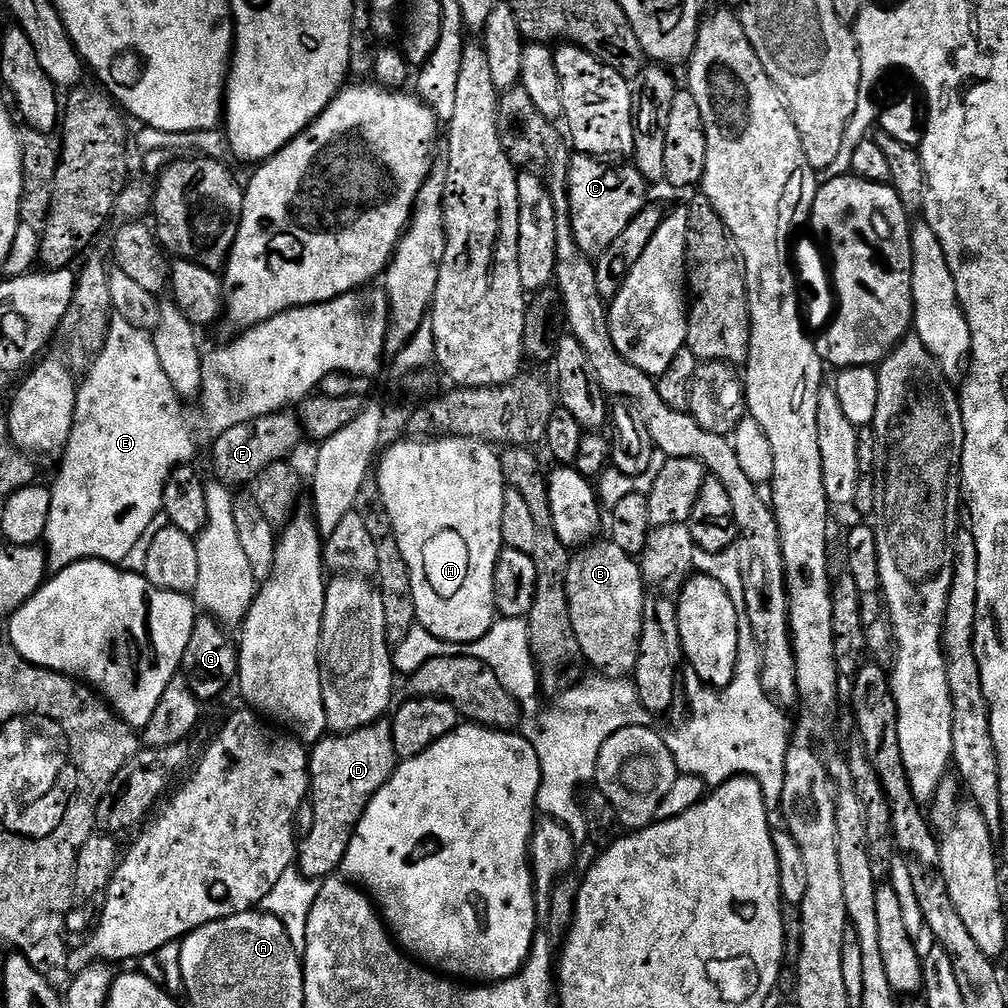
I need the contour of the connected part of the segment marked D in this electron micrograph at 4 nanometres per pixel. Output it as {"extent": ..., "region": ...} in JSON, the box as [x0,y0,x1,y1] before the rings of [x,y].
{"extent":[298,719,398,878],"region":[[[379,719],[353,732],[328,734],[313,743],[308,757],[308,783],[312,829],[302,844],[312,852],[301,851],[298,868],[309,878],[328,878],[339,869],[344,852],[350,846],[358,822],[374,794],[396,771],[398,757],[395,752],[392,725]]]}

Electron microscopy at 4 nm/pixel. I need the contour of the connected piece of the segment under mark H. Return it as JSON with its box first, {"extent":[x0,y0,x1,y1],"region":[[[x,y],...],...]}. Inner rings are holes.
{"extent":[378,436,504,644],"region":[[[441,436],[439,438],[408,438],[406,440],[405,444],[396,444],[388,453],[385,451],[379,457],[378,472],[380,468],[380,500],[384,503],[381,504],[382,511],[390,514],[398,550],[402,550],[402,558],[406,558],[406,566],[410,570],[410,586],[414,590],[416,618],[420,626],[438,639],[446,640],[452,644],[473,644],[475,640],[487,634],[498,619],[495,600],[495,568],[498,542],[502,541],[499,484],[500,479],[504,477],[500,457],[493,445],[482,440],[472,440],[470,437]]]}

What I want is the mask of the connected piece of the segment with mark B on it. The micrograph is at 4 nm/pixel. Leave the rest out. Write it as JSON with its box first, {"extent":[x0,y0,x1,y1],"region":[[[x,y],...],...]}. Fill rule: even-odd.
{"extent":[566,542,646,680],"region":[[[592,542],[571,557],[566,574],[570,622],[577,636],[579,655],[596,667],[599,675],[610,680],[631,677],[636,671],[646,583],[640,565],[628,557],[629,549],[619,543]]]}

